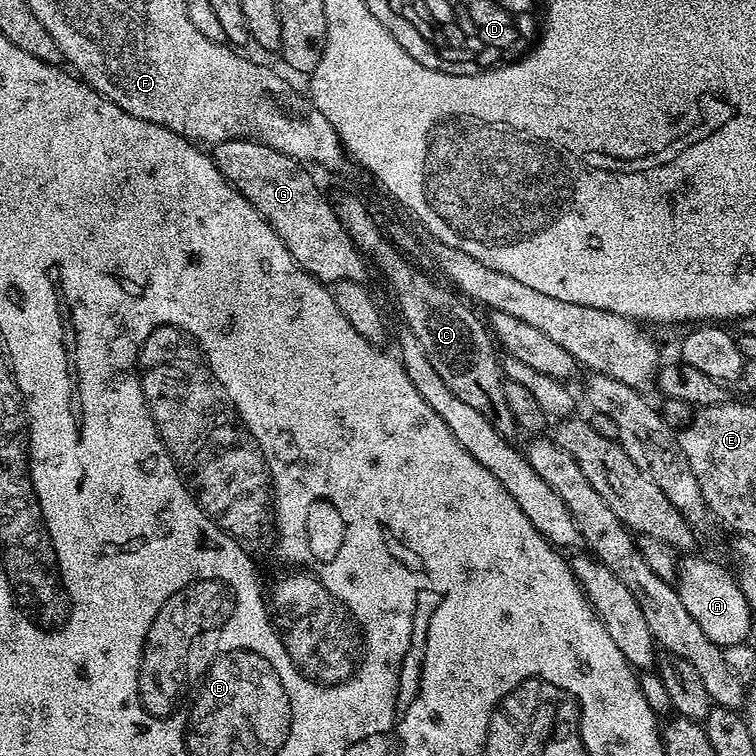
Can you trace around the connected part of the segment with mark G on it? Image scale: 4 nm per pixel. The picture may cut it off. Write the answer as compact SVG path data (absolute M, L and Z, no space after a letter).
M224 140L210 152L218 170L252 203L262 218L290 250L292 260L323 284L334 286L340 280L367 281L370 264L363 252L346 234L332 209L332 200L324 197L309 169L258 140Z

